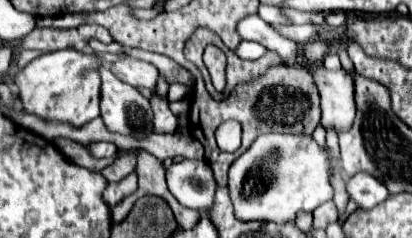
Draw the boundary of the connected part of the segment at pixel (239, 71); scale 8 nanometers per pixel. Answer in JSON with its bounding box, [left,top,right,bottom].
[222,47,288,99]

